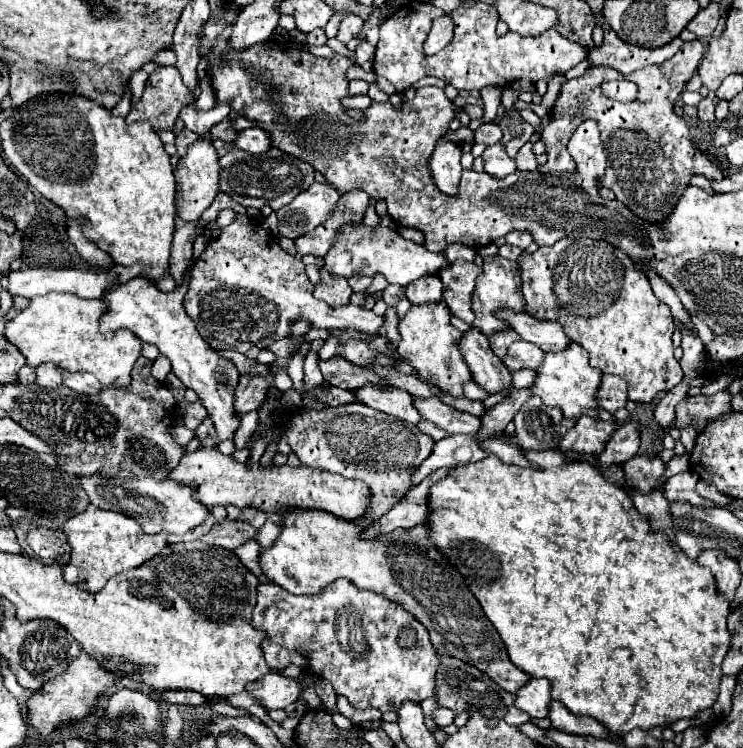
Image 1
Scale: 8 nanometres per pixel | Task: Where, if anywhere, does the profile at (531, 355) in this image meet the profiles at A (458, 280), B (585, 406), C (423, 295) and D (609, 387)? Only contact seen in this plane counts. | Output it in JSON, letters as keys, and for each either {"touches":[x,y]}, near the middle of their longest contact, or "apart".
{"A":"apart","B":{"touches":[541,361]},"C":"apart","D":"apart"}

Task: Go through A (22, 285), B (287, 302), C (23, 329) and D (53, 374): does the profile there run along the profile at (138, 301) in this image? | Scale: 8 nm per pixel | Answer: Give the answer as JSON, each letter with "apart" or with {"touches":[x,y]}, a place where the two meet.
{"A":{"touches":[130,279]},"B":{"touches":[192,318]},"C":{"touches":[116,329]},"D":"apart"}

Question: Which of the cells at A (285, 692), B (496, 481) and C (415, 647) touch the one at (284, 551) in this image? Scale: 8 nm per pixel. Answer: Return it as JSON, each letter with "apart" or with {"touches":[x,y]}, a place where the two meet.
{"A":"apart","B":{"touches":[478,602]},"C":{"touches":[365,590]}}

